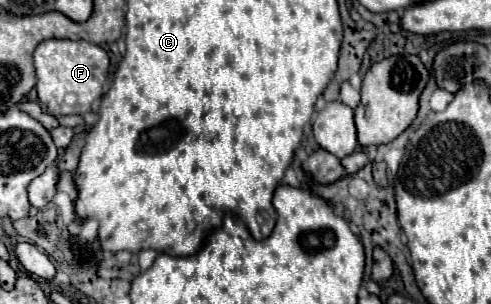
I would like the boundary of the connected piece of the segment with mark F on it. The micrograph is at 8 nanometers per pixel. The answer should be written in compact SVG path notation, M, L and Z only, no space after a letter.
M45 40L35 50L35 68L35 88L43 106L53 114L85 114L91 112L95 102L103 96L109 56L101 46L87 40Z

